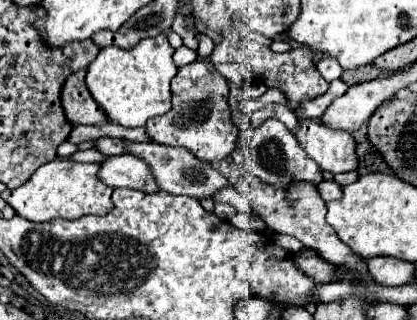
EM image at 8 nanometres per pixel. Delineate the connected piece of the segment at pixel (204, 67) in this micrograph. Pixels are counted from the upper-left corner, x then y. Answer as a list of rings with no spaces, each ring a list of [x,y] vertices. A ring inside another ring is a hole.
[[[193,61],[189,65],[179,67],[179,73],[171,81],[171,93],[173,93],[173,107],[167,115],[151,117],[147,121],[147,137],[153,143],[159,145],[173,145],[173,147],[185,147],[195,157],[207,163],[221,161],[229,157],[237,145],[237,127],[231,121],[229,111],[229,87],[225,77],[209,63],[209,61]],[[193,101],[199,101],[197,107],[189,107]]]

